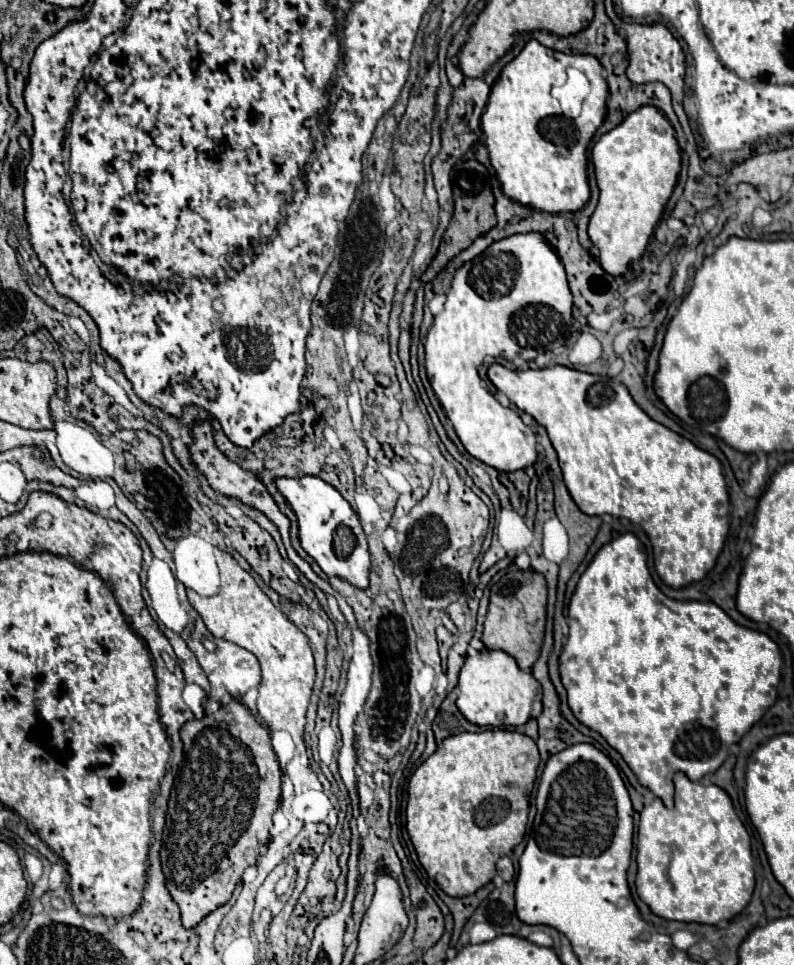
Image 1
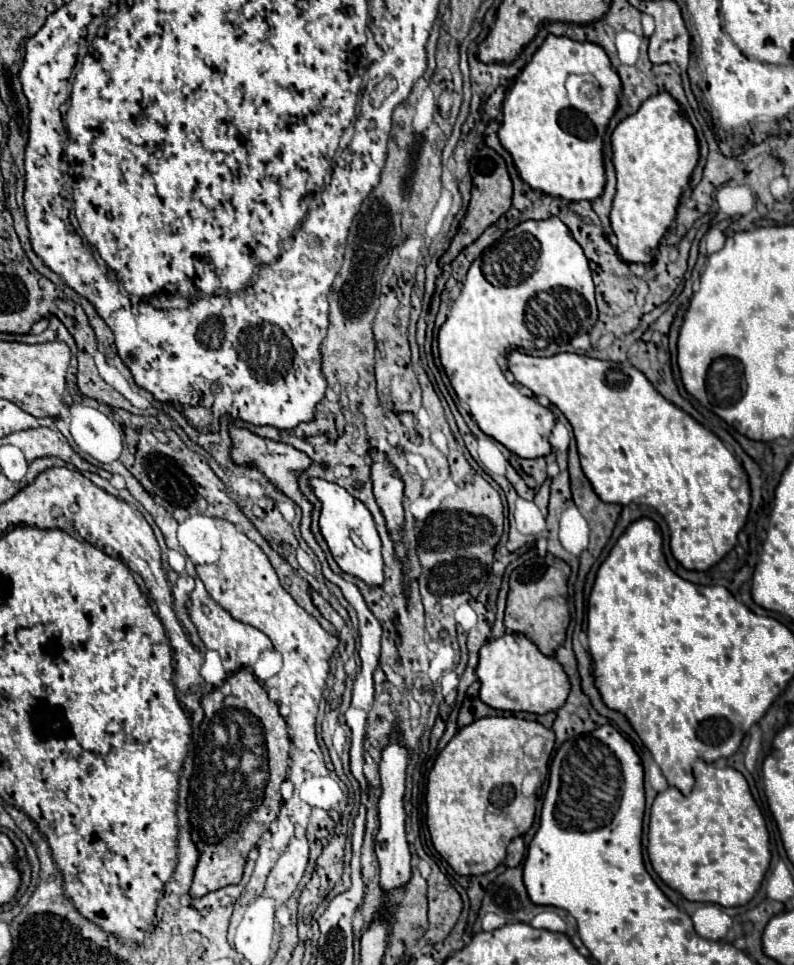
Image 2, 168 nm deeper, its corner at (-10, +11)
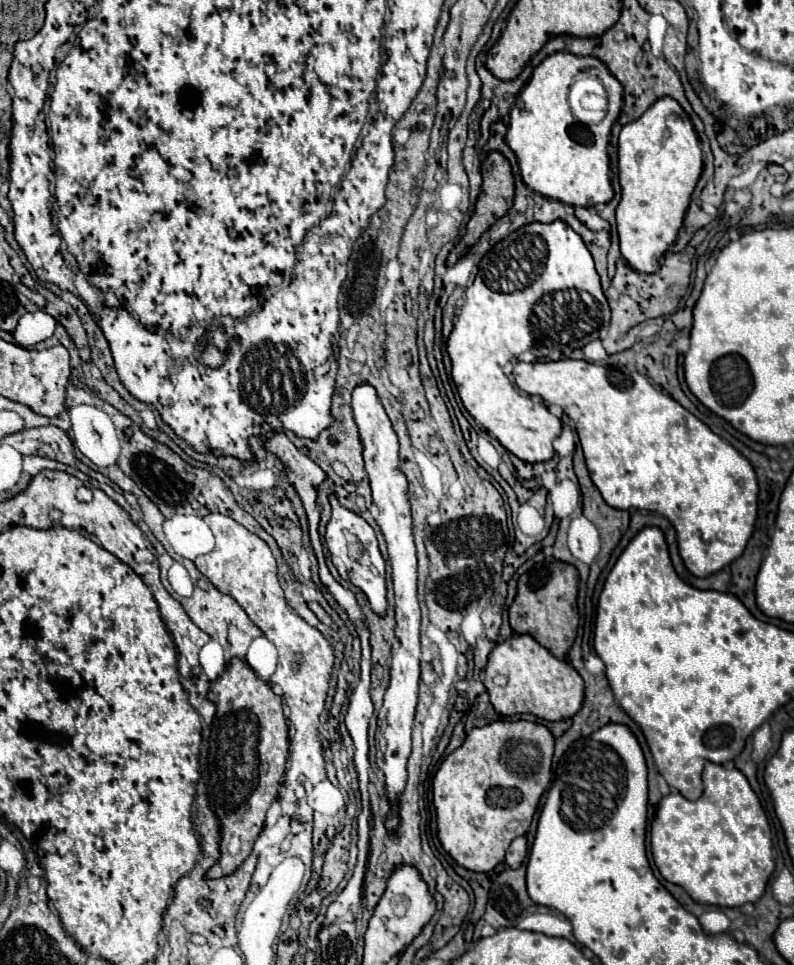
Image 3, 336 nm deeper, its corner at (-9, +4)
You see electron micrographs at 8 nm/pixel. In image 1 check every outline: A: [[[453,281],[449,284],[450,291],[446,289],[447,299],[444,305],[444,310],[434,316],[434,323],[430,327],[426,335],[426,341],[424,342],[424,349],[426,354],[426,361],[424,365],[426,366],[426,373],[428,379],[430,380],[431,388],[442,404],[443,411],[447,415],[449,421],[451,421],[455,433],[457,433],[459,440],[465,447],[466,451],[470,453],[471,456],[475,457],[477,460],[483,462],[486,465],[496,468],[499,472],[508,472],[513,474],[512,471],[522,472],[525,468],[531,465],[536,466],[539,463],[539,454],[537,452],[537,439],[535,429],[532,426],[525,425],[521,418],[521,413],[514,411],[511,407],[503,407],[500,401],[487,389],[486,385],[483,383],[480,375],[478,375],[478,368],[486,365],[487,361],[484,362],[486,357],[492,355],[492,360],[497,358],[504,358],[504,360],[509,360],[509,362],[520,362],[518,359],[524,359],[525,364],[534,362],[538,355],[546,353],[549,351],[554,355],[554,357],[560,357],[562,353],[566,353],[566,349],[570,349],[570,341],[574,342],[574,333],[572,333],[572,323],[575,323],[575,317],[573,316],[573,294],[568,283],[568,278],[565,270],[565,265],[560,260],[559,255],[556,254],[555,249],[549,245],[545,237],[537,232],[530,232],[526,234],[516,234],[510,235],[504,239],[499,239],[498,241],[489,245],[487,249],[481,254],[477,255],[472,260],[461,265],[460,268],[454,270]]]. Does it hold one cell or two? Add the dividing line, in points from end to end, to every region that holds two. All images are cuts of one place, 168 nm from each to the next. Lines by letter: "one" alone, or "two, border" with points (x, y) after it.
A: one

